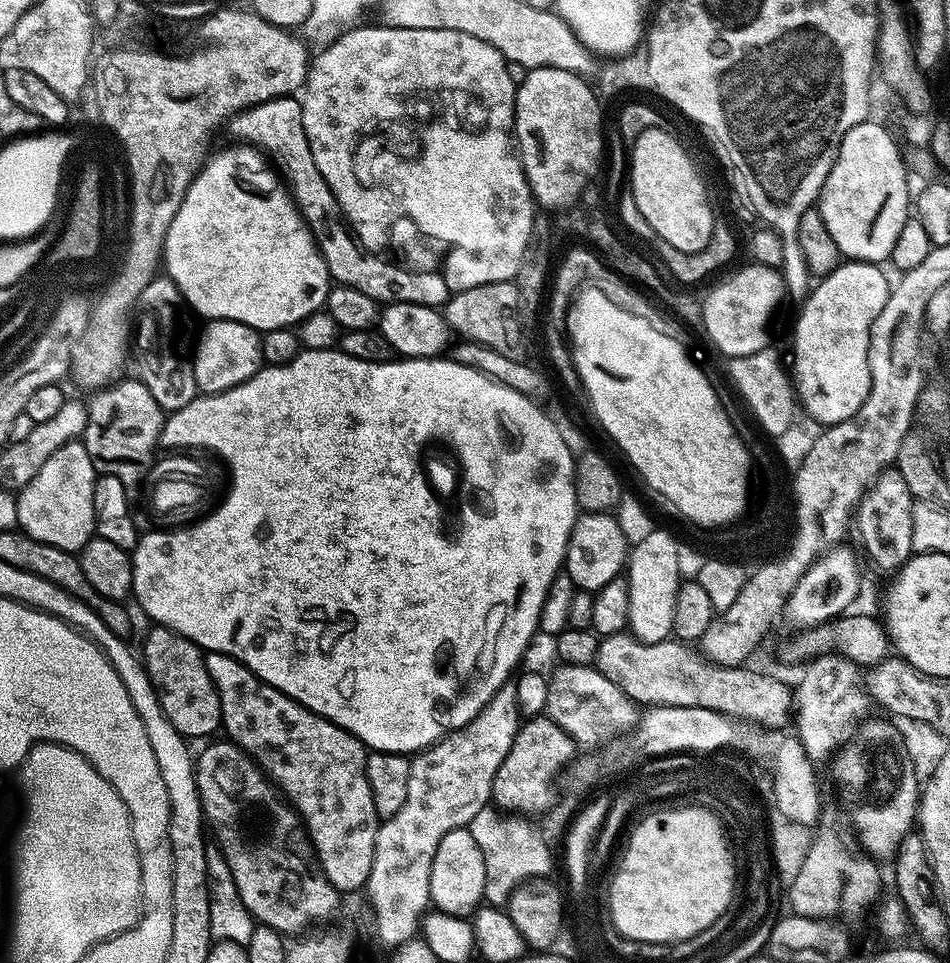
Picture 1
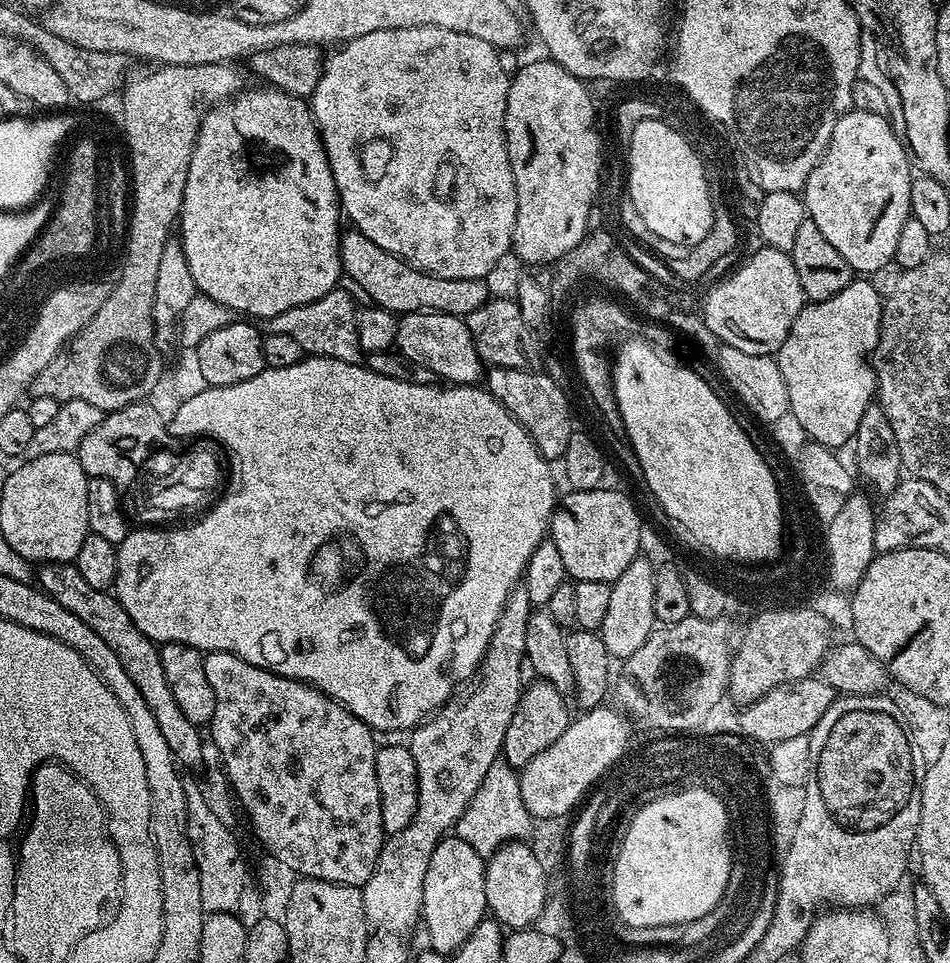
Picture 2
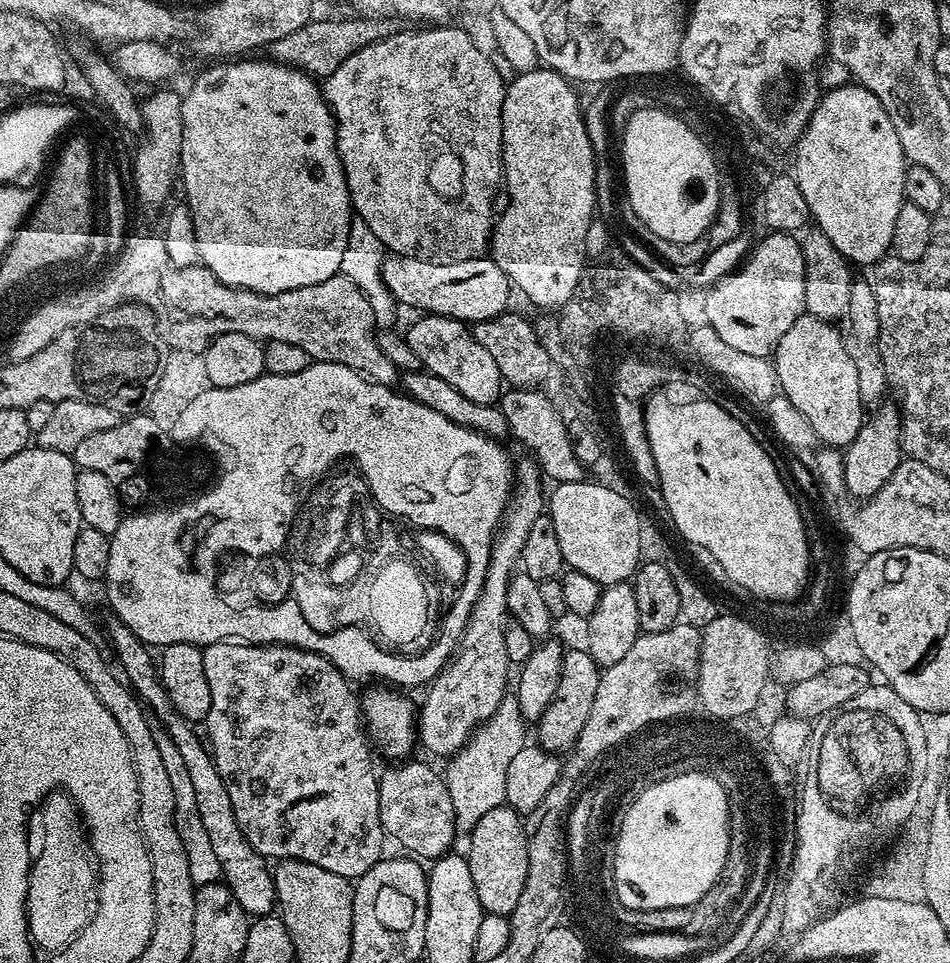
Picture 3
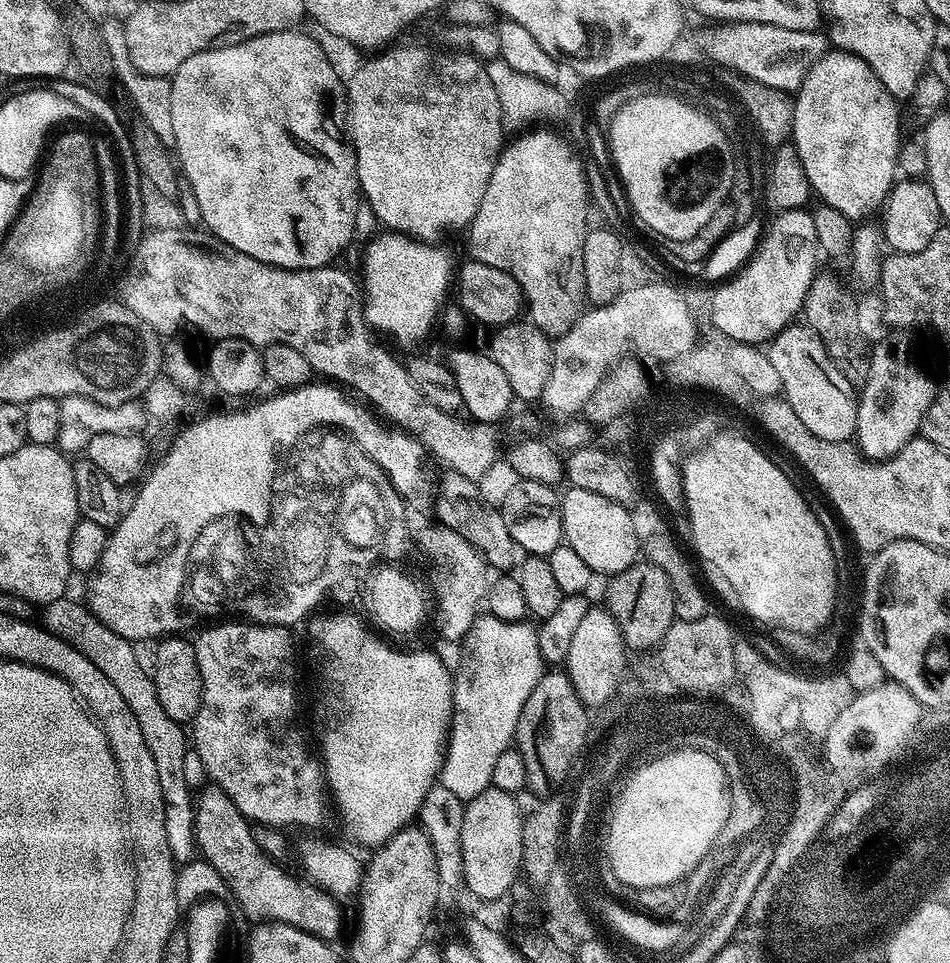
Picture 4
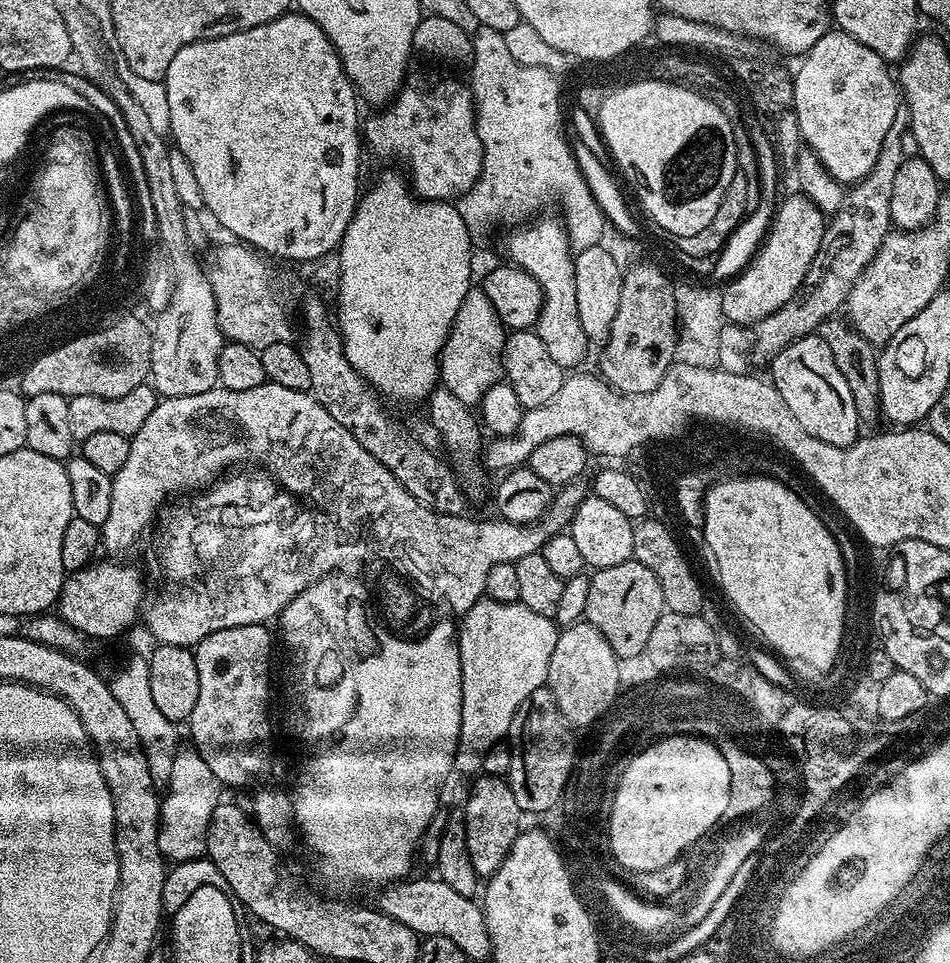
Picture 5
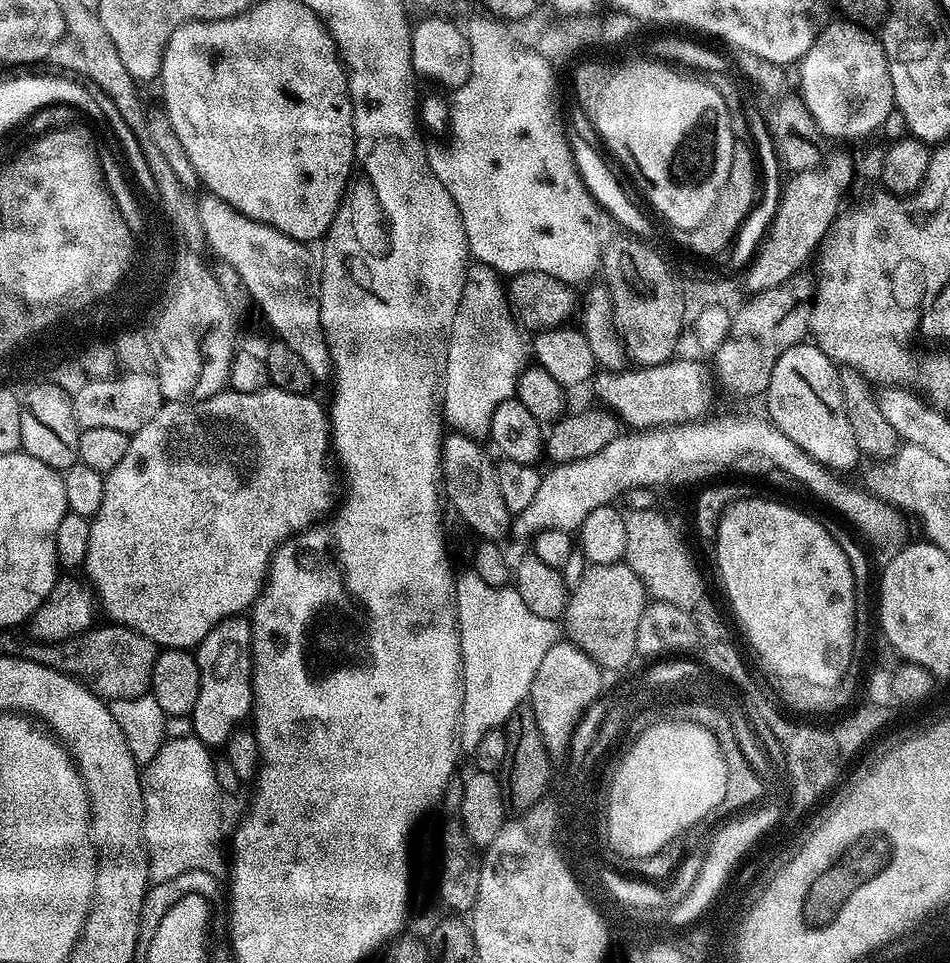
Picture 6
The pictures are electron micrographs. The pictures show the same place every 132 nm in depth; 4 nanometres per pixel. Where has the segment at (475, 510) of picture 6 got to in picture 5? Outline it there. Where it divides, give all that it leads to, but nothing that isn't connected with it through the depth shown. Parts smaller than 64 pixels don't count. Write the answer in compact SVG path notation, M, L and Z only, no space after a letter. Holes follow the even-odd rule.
M443 386L433 388L432 393L428 395L426 407L428 407L427 419L438 430L446 459L452 465L452 471L456 473L456 480L460 483L464 495L472 502L482 499L487 492L489 495L490 484L488 488L487 480L489 477L482 463L482 439L480 440L482 424L477 413Z

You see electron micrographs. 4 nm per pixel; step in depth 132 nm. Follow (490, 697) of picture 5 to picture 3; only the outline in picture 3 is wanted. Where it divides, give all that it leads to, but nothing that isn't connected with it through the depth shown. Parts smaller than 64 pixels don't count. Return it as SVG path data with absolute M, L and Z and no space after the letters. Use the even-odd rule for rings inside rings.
M505 695L495 714L468 741L466 747L447 761L448 769L443 769L444 785L450 790L450 802L454 802L454 818L457 833L467 834L490 810L501 807L506 798L506 768L522 750L526 722L518 710L515 695Z

